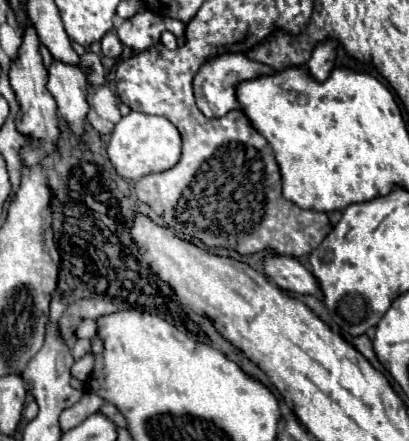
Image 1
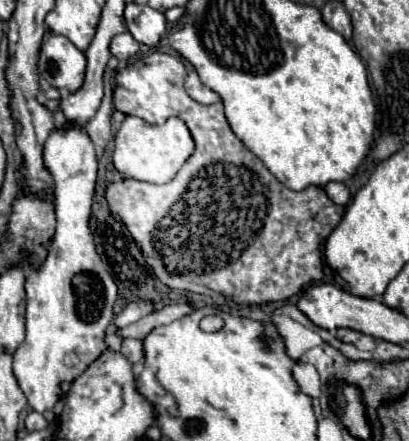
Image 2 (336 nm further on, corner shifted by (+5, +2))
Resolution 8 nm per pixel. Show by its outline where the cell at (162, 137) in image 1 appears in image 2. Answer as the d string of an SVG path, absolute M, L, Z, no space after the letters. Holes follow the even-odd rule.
M127 116L115 134L115 150L113 150L113 166L117 172L121 172L125 178L135 178L143 182L153 184L165 184L169 182L183 162L193 154L193 138L179 118L169 118L161 126L153 126L137 116Z

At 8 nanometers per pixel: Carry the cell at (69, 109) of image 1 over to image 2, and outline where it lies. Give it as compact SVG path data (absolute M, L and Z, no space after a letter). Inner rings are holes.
M65 122L47 138L43 160L55 178L51 198L55 200L57 228L47 260L39 270L31 268L25 280L27 334L13 354L13 374L29 406L51 422L55 420L53 406L63 394L61 384L73 382L107 350L103 336L113 320L117 286L107 274L87 226L97 180L97 156L91 136L85 128Z

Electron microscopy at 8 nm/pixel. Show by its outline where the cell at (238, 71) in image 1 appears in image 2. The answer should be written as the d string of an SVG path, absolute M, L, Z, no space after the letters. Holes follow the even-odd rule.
M195 70L187 74L187 78L185 78L185 88L187 88L187 94L189 94L193 100L201 102L201 104L215 104L215 102L221 100L221 96L219 96L217 92L213 92L211 88L207 88L207 86L199 80L199 76L197 76Z

